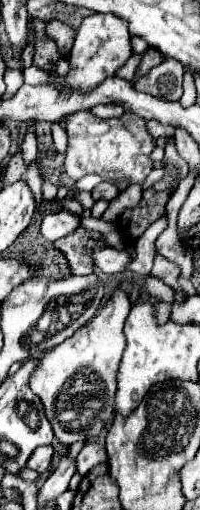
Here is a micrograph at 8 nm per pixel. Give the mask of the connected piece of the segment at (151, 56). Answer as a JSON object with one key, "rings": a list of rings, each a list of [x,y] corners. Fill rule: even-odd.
{"rings":[[[148,49],[146,55],[144,55],[144,59],[142,59],[142,63],[140,63],[140,67],[138,67],[138,73],[136,75],[144,75],[148,69],[152,69],[158,63],[162,63],[160,53],[156,53],[156,49]]]}

